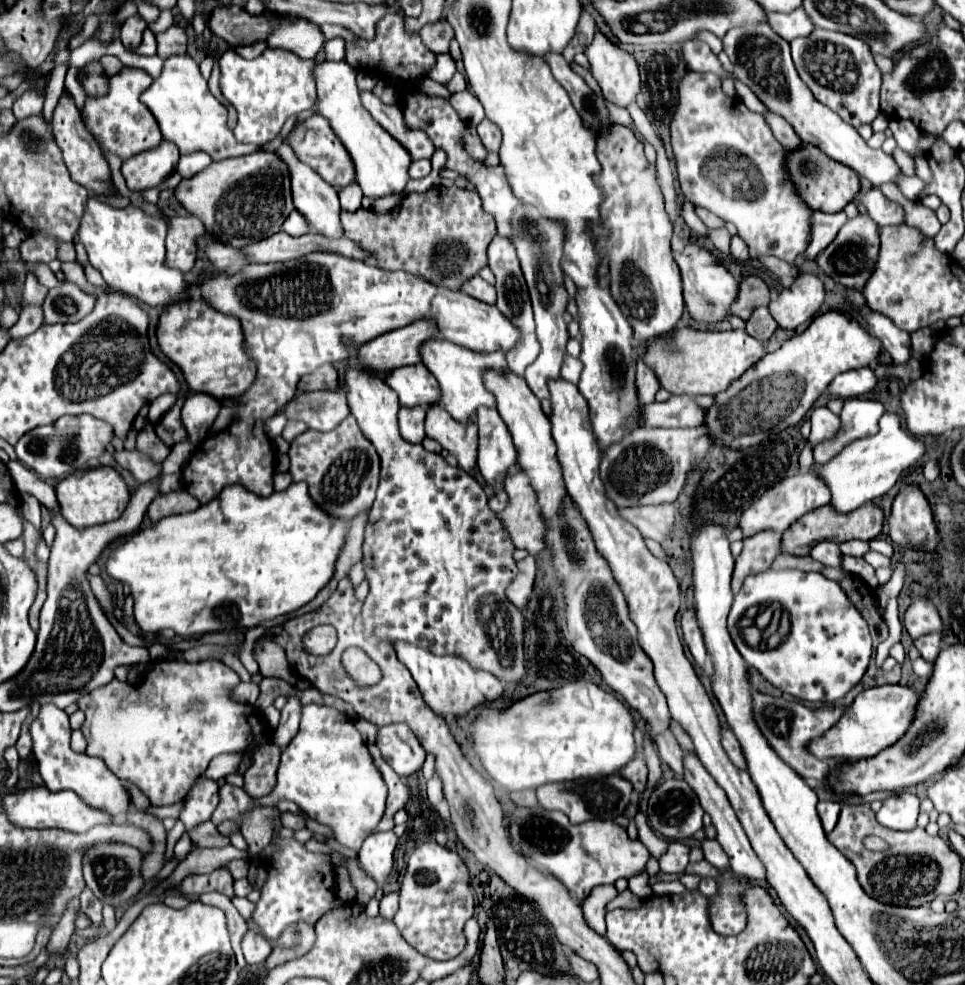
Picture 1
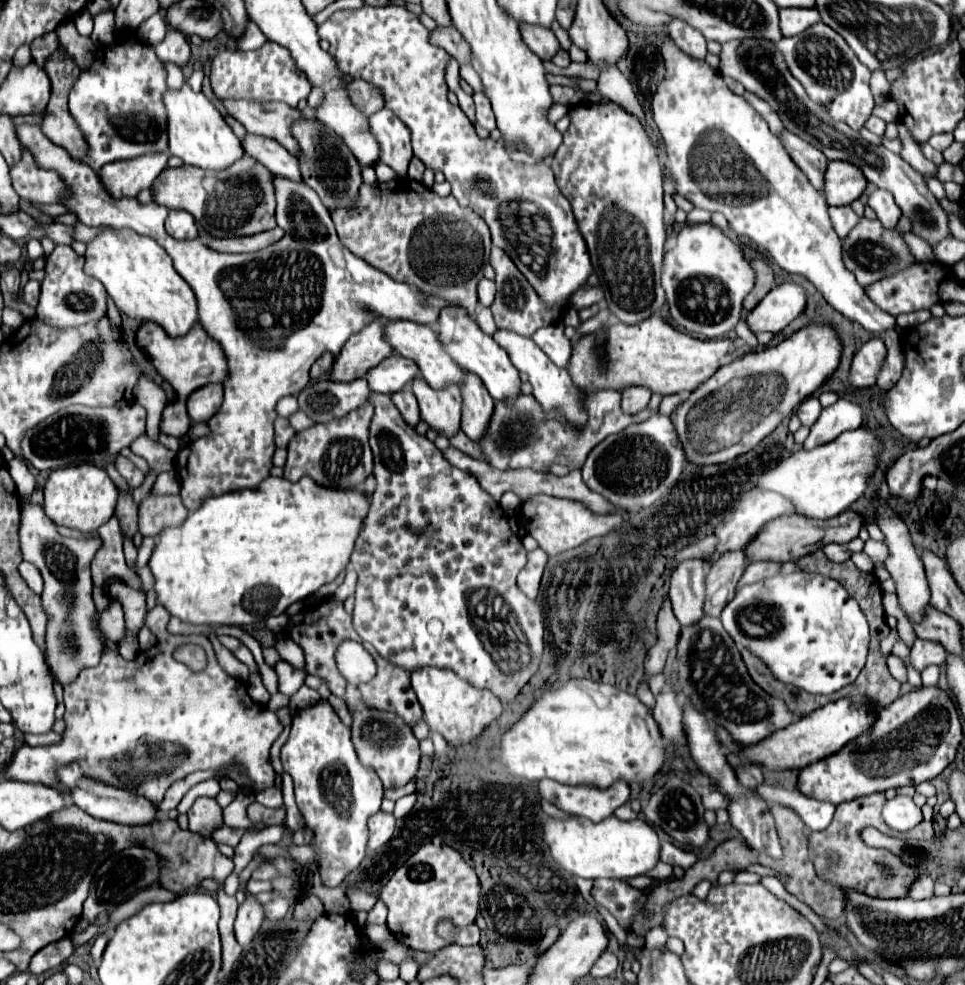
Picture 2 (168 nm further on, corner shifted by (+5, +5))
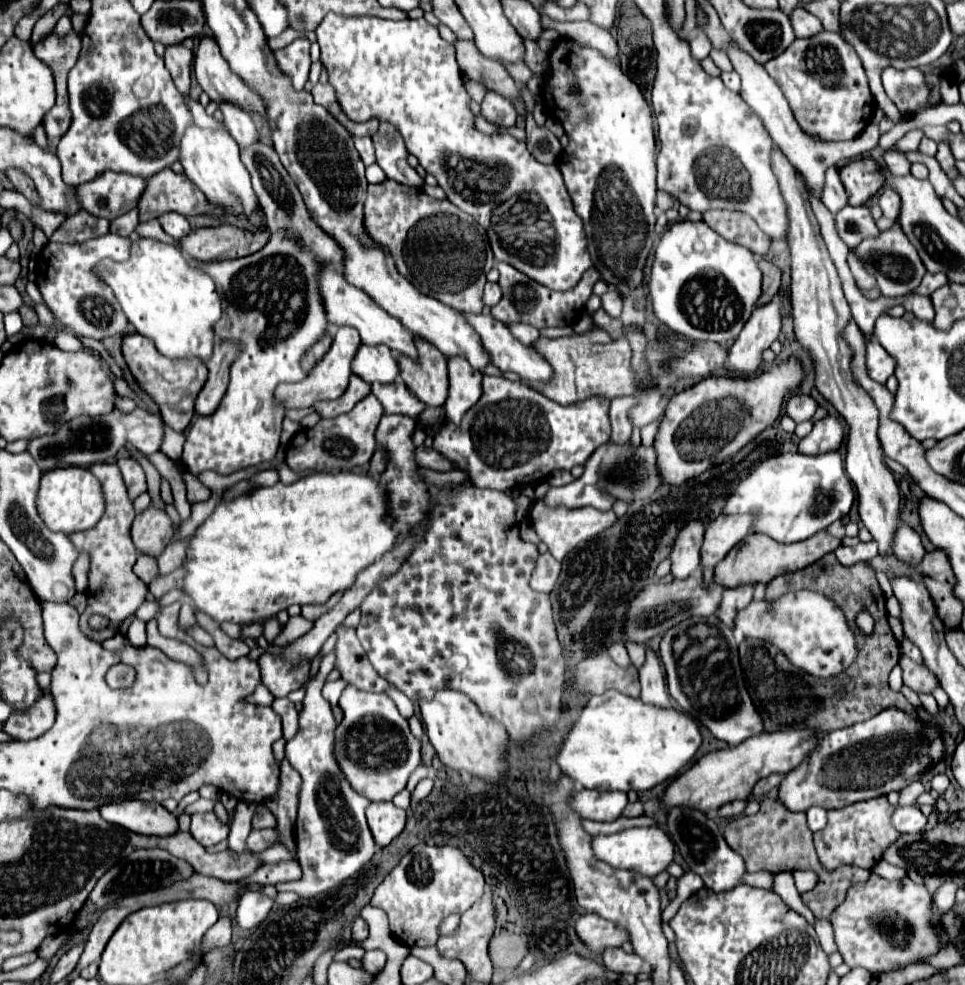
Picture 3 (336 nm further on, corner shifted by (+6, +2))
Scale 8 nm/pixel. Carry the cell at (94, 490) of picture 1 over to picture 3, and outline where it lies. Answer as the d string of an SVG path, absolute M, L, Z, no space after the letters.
M56 468L42 474L38 492L38 512L50 530L64 534L90 530L102 518L104 510L106 500L102 484L88 468Z

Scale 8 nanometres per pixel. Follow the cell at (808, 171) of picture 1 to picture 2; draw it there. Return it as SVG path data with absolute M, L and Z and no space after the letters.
M829 161L825 173L825 199L829 205L851 205L863 195L867 179L847 161Z

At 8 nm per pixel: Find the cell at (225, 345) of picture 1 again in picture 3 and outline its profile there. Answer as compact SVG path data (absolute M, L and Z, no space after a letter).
M138 332L124 336L122 354L124 354L134 378L138 380L138 384L160 406L160 414L162 414L164 422L172 430L184 432L194 416L196 394L202 390L206 376L208 376L206 364L200 358L176 358L176 360L166 358L154 348L154 340L148 340L146 336L142 336Z

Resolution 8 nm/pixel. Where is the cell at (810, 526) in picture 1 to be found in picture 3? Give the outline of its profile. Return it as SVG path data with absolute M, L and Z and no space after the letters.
M826 530L794 544L776 542L764 534L750 534L746 536L746 540L742 540L742 544L738 544L738 548L730 550L730 556L726 556L722 564L716 564L714 580L718 580L718 584L722 584L724 588L734 588L738 584L750 584L750 582L770 582L774 576L782 572L794 572L798 568L806 568L814 564L822 556L834 552L840 544L842 540L830 536Z

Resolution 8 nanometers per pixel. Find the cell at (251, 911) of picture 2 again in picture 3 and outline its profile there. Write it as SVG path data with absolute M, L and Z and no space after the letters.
M246 892L240 900L238 900L238 908L236 908L236 924L242 930L250 930L256 928L258 924L262 924L262 920L266 920L266 916L272 910L274 900L260 894L260 892Z

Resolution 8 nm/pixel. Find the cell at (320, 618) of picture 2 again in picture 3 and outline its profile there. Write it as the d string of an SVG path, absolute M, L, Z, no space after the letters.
M340 626L336 628L336 636L338 642L334 646L336 654L334 668L340 670L340 678L346 684L356 686L358 690L386 694L392 688L392 684L386 682L382 676L378 676L378 672L374 672L364 648L356 638L356 630Z

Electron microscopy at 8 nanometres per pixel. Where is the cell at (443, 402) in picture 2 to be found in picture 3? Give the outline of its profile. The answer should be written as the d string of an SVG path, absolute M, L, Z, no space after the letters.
M418 340L418 352L420 352L420 362L414 364L414 360L398 358L402 364L402 374L400 378L408 386L408 390L426 406L432 408L442 408L448 398L448 362L438 348L432 344L426 344L426 340Z

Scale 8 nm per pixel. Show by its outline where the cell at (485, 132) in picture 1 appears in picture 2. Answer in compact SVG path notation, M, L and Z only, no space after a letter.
M475 93L473 99L475 99L475 107L477 107L477 123L481 127L493 131L495 129L495 115L493 115L491 103L487 101L487 95L485 93Z

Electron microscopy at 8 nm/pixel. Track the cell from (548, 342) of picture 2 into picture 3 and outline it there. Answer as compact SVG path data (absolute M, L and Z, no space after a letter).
M510 324L514 336L518 336L518 340L522 340L522 344L532 346L538 338L540 338L540 330L530 326L530 324Z

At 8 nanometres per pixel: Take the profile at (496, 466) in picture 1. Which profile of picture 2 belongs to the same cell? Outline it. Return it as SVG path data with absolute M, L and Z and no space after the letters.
M467 373L467 381L463 381L461 393L463 393L463 421L461 431L471 437L473 441L479 441L489 425L493 405L495 401L473 373Z

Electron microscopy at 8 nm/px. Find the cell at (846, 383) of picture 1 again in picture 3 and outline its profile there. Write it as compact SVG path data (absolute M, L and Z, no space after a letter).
M868 342L866 346L866 368L868 376L880 384L886 384L888 376L894 374L894 358L876 342Z

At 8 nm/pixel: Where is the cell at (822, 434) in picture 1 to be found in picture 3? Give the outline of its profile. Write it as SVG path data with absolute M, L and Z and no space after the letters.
M796 394L796 396L790 396L790 398L788 398L786 414L788 414L794 422L804 422L804 420L812 420L816 408L818 408L818 404L816 404L816 400L814 400L812 396Z

